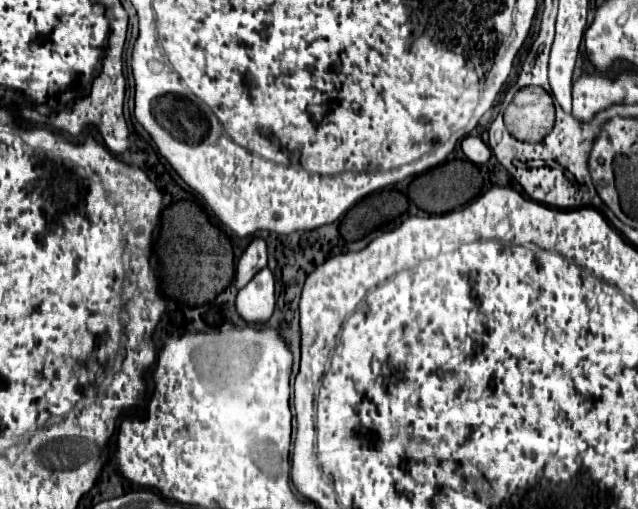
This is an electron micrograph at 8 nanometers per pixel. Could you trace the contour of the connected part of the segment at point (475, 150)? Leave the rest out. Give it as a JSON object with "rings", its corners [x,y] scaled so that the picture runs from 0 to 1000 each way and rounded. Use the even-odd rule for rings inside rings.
{"rings":[[[734,267],[724,275],[724,299],[730,303],[734,314],[740,314],[743,322],[759,322],[768,310],[768,291],[755,279],[755,271],[749,267]]]}

